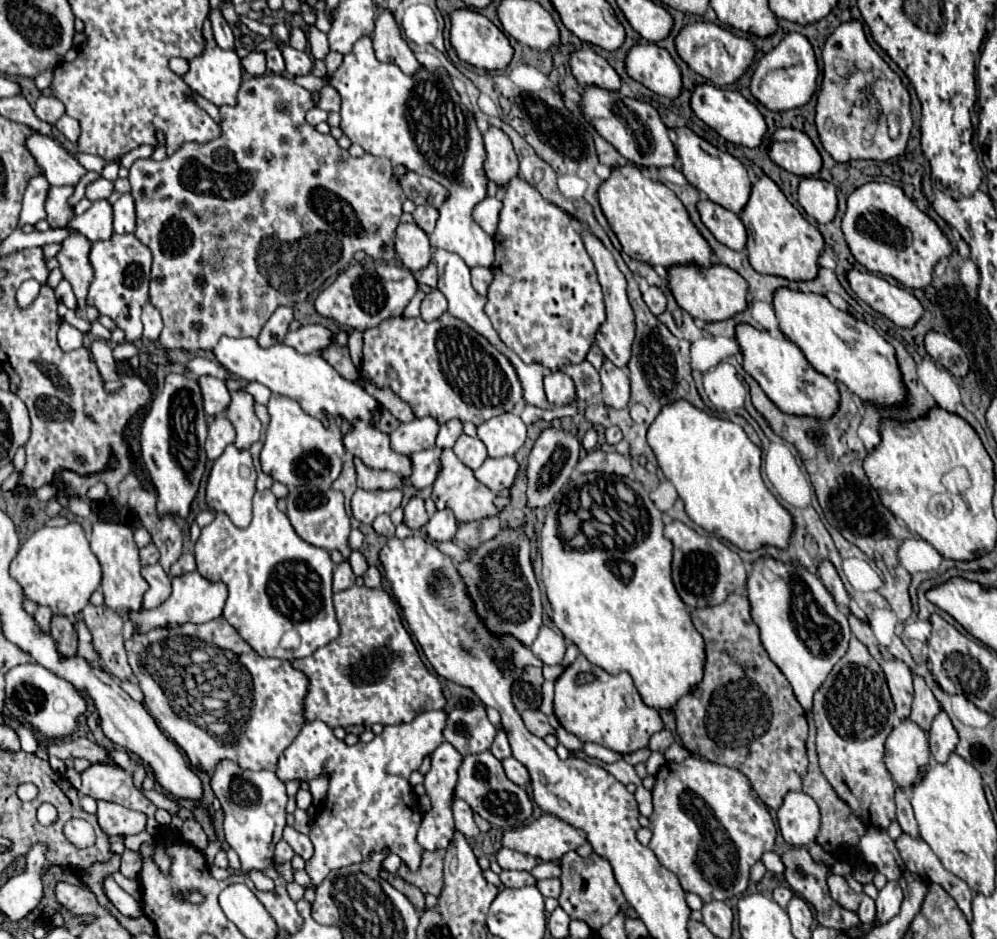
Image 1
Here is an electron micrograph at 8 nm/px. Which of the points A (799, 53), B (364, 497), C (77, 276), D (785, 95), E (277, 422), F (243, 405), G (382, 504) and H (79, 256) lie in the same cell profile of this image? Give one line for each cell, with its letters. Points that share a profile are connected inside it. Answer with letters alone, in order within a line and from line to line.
A D
B G
C H
E
F

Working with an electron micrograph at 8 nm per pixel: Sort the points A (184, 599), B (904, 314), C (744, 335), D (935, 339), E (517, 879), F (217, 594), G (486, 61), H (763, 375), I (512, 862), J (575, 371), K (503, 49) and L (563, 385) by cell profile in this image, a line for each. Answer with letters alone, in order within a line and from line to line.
A F
B
C H
D
E
G K
I
J
L

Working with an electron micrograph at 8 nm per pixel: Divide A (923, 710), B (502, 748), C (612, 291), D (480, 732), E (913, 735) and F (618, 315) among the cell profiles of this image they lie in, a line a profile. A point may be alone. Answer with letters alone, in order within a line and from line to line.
A
B
C F
D
E

